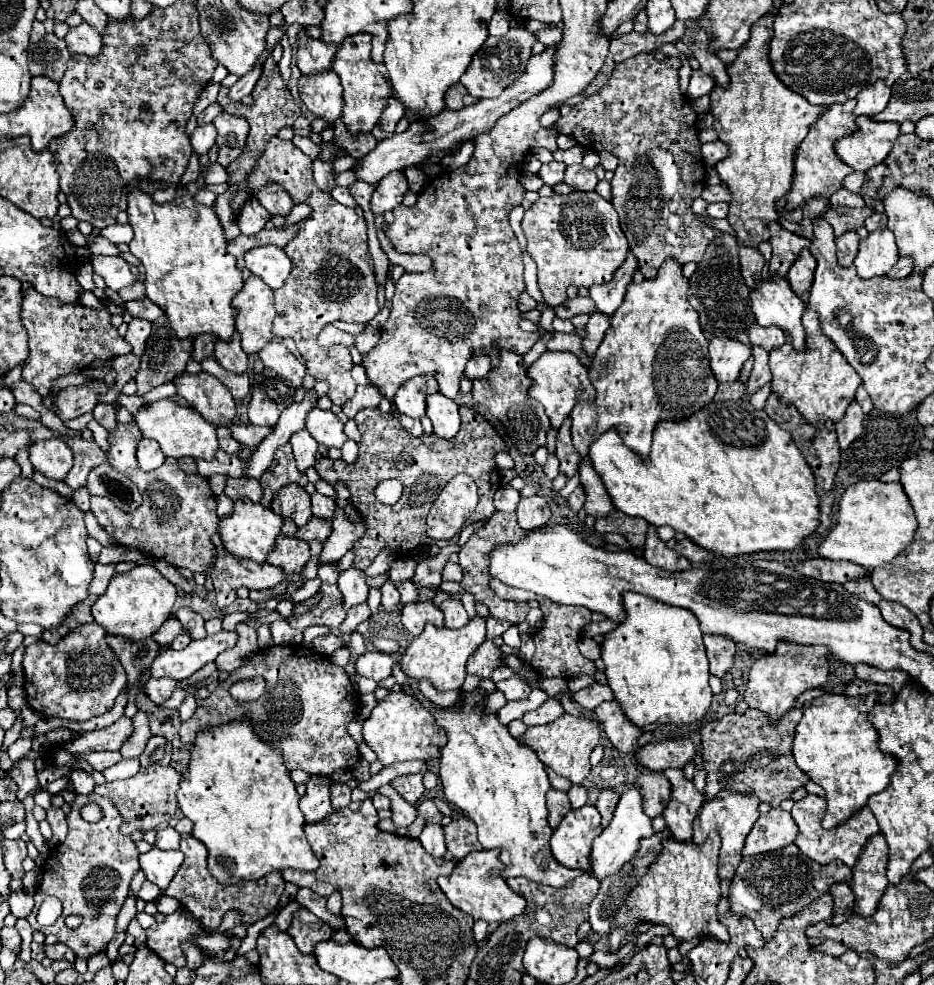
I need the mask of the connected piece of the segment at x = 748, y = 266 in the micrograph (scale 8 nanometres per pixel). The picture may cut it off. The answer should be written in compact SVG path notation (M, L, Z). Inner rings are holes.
M742 246L738 248L740 254L740 268L742 268L742 276L748 284L748 288L752 288L754 278L762 274L762 266L764 266L764 256L760 254L758 248L750 248L750 246Z

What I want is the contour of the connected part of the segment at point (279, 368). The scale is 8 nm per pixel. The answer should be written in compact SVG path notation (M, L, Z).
M268 342L266 348L258 352L260 360L266 368L272 368L280 376L286 376L294 388L302 386L302 378L306 374L306 366L284 346L278 342Z

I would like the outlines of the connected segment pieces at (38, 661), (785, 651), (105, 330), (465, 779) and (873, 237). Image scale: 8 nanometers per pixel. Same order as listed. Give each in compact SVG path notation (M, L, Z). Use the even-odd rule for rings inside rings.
M96 622L82 624L82 628L76 628L58 644L38 640L26 648L22 666L28 704L36 712L54 718L90 720L100 716L114 706L116 696L128 686L126 670L106 644L106 630Z
M778 644L778 652L760 656L750 668L744 700L750 708L764 710L772 720L786 714L794 700L812 688L820 688L828 678L826 648L798 648L798 644Z
M34 288L22 290L22 326L28 332L30 354L22 366L22 380L32 384L45 397L53 389L52 380L60 374L78 372L94 360L108 360L120 354L130 354L130 344L122 338L118 330L110 324L108 310L94 310L82 304L62 304L60 300L42 296Z
M476 688L472 692L462 690L462 700L450 708L432 708L436 724L446 730L448 742L442 746L440 752L440 780L444 798L458 806L468 818L474 820L478 826L478 840L484 848L500 848L500 862L504 870L500 872L502 878L524 876L538 884L562 888L566 882L580 876L580 870L566 868L556 862L550 852L550 836L552 830L546 822L546 792L550 790L550 782L544 770L544 764L538 760L532 748L526 748L516 738L510 736L508 728L498 722L496 714L486 712L486 692Z
M880 228L860 240L860 250L856 254L854 266L862 278L874 278L886 274L898 260L898 248L894 234L888 228Z

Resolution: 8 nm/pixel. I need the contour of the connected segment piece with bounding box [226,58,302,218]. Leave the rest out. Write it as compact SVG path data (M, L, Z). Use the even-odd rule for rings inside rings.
M268 58L264 62L264 72L260 76L260 80L256 82L254 90L252 90L252 98L254 98L254 104L252 106L244 106L244 104L236 104L234 108L228 110L228 114L236 114L236 116L242 116L250 122L250 134L248 134L248 142L246 142L246 148L242 152L240 158L236 158L226 170L228 170L228 184L232 186L234 190L234 200L232 200L232 212L234 212L234 218L238 218L238 212L242 208L242 204L246 204L248 198L252 198L252 192L246 188L246 176L250 174L250 170L254 170L254 164L258 160L258 156L262 156L264 152L264 144L276 136L284 126L292 126L294 120L300 116L300 104L292 100L290 92L286 90L282 78L280 78L280 70L278 70L278 64Z

